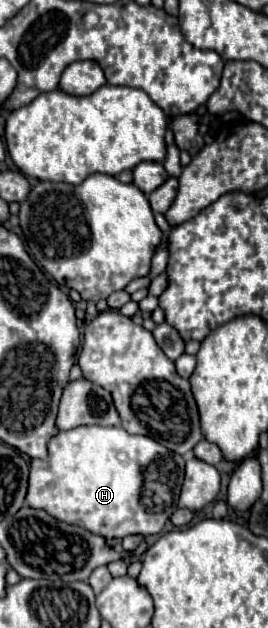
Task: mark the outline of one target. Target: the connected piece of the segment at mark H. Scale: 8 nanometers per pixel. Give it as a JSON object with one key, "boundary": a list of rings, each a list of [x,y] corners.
{"boundary":[[[77,426],[73,430],[57,432],[47,446],[45,458],[31,460],[27,504],[45,510],[59,522],[85,528],[105,540],[125,538],[129,534],[149,536],[159,534],[177,510],[177,500],[185,474],[185,458],[175,454],[147,436],[131,436],[121,426]]]}

